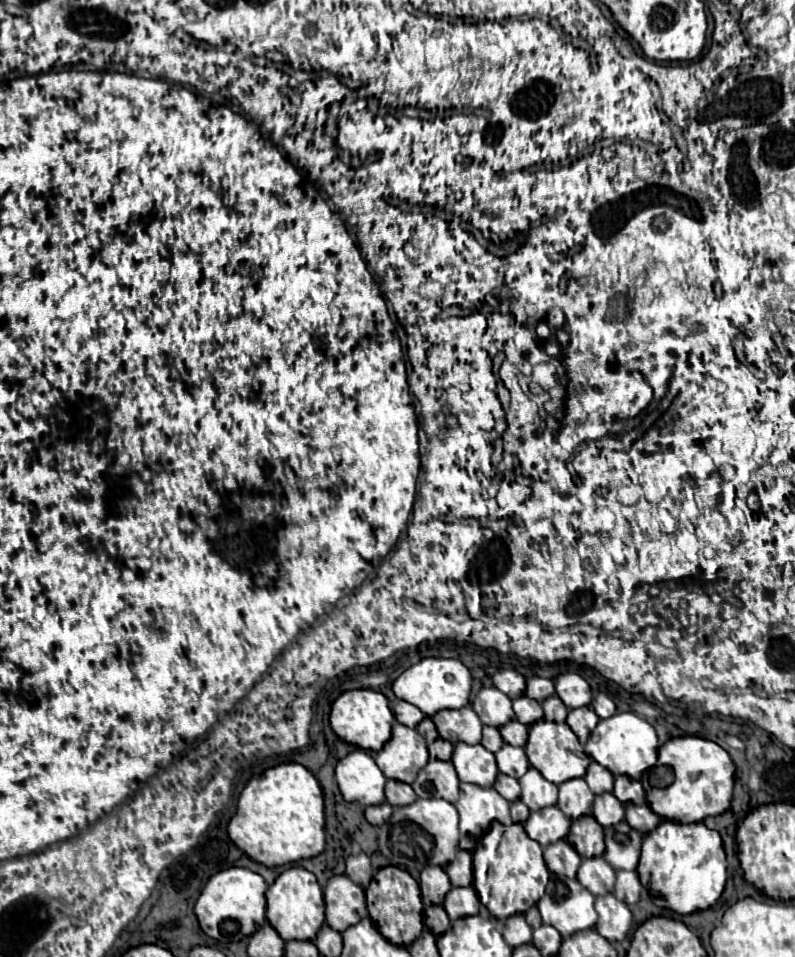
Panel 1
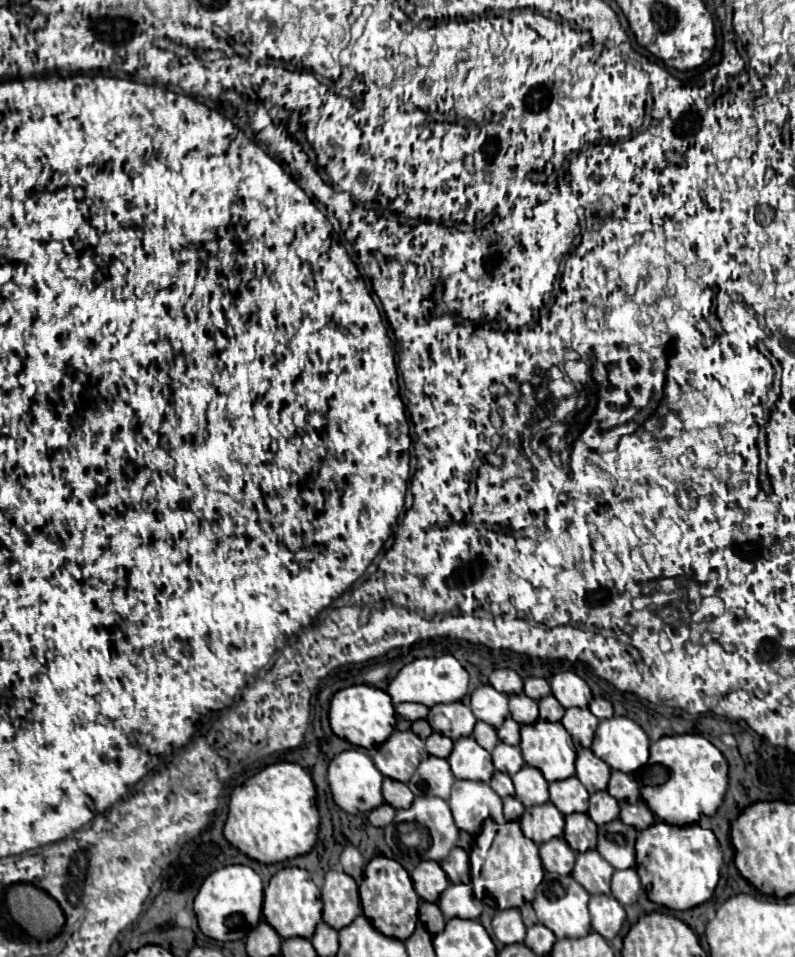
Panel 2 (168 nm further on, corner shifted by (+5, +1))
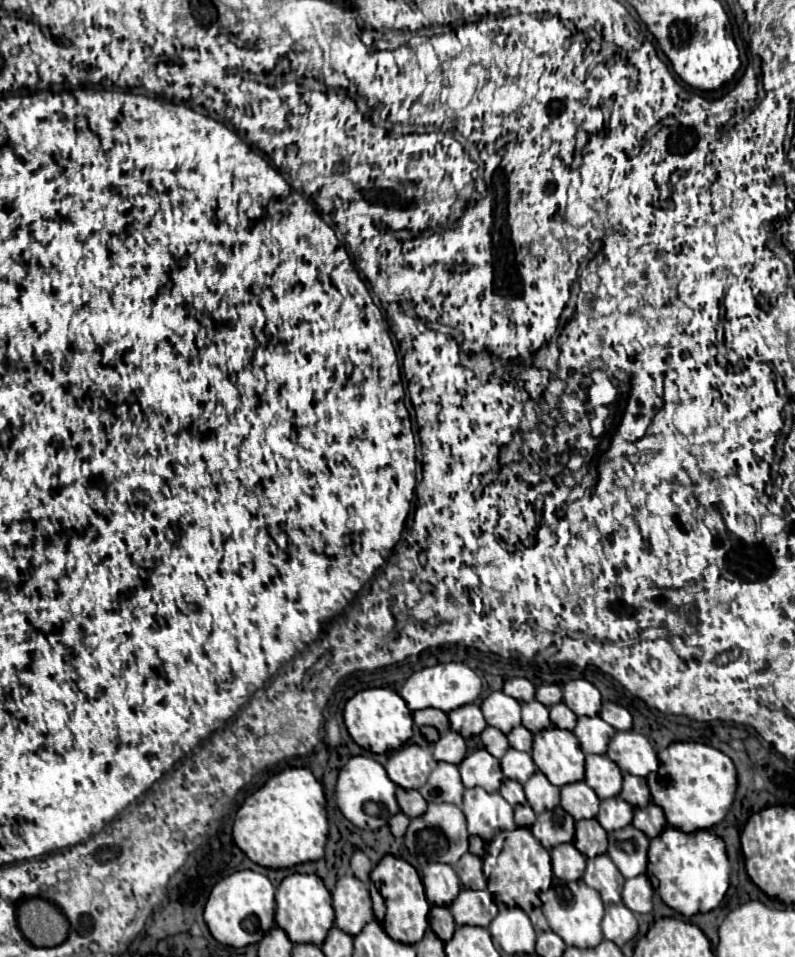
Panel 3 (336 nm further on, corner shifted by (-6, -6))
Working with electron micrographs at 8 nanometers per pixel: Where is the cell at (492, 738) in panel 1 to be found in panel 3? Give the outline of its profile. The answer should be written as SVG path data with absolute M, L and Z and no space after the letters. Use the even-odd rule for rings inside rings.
M487 726L483 732L481 732L481 740L487 748L489 754L493 754L495 758L503 758L503 754L509 750L509 744L507 744L507 736L493 728L493 726Z

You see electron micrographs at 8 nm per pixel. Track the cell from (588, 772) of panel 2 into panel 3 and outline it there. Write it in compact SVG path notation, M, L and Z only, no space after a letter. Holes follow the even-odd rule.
M589 754L585 760L585 782L601 800L613 798L621 790L621 770L605 754Z

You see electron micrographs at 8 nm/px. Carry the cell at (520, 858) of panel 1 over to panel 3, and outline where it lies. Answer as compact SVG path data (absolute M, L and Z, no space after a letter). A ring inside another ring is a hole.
M530 828L499 832L487 844L486 852L483 857L483 873L487 878L487 889L496 903L503 903L509 908L519 906L525 912L541 906L539 894L549 890L553 872L549 852L533 838Z

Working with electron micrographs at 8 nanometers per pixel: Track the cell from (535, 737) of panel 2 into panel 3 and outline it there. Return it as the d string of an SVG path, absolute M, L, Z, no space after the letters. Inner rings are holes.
M547 728L535 734L533 762L555 786L579 782L585 776L585 754L573 732Z

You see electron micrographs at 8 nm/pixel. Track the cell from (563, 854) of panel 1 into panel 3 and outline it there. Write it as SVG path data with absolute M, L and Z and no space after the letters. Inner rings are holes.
M559 844L551 850L551 866L553 874L561 880L579 880L585 870L585 858L575 850L575 846L569 844Z

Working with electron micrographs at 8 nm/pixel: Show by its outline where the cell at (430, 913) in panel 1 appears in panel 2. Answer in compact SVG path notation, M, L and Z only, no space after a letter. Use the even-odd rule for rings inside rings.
M420 901L418 913L420 913L420 921L428 927L428 931L430 931L432 935L444 931L446 919L444 919L444 915L442 915L442 911L438 909L436 903L424 903L424 901Z

